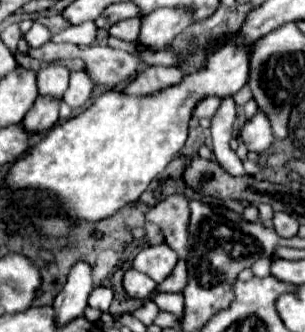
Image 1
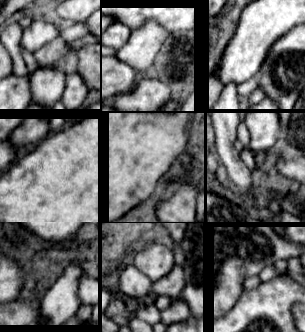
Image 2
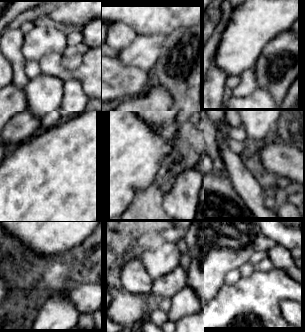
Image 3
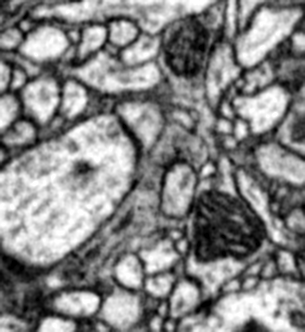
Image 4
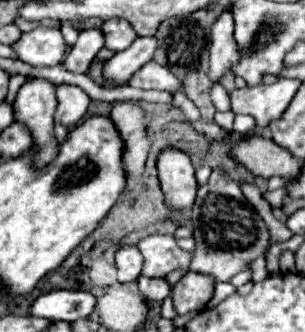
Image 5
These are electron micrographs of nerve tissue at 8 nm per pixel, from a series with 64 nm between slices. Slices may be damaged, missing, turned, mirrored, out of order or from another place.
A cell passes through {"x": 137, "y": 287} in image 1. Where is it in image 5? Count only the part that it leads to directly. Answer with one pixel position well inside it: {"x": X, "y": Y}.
{"x": 129, "y": 260}

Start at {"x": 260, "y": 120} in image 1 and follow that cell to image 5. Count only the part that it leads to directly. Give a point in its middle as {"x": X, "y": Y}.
{"x": 266, "y": 103}

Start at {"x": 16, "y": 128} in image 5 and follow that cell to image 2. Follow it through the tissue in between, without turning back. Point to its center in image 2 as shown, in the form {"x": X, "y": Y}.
{"x": 35, "y": 128}

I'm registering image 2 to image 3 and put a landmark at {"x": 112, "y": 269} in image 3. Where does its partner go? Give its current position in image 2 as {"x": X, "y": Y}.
{"x": 106, "y": 270}

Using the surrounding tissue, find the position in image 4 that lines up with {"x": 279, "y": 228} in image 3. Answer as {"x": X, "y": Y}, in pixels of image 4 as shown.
{"x": 284, "y": 233}

